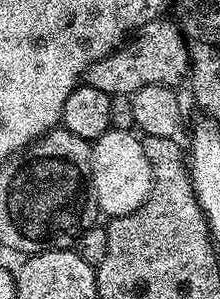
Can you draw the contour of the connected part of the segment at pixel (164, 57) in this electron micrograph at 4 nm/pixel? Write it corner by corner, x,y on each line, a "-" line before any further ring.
172,18
146,22
127,42
106,58
94,62
84,73
83,83
102,90
107,96
132,96
142,86
155,84
179,85
179,80
189,75
188,46
180,32
180,25

